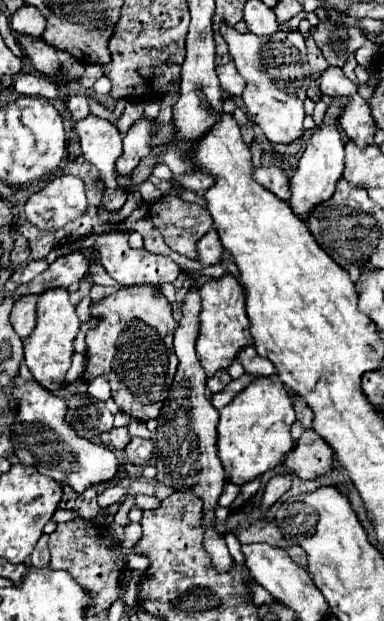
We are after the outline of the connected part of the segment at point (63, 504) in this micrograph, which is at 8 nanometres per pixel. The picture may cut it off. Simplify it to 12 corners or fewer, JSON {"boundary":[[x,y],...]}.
{"boundary":[[64,486],[60,508],[76,510],[80,518],[92,520],[100,512],[96,488],[74,494]]}

